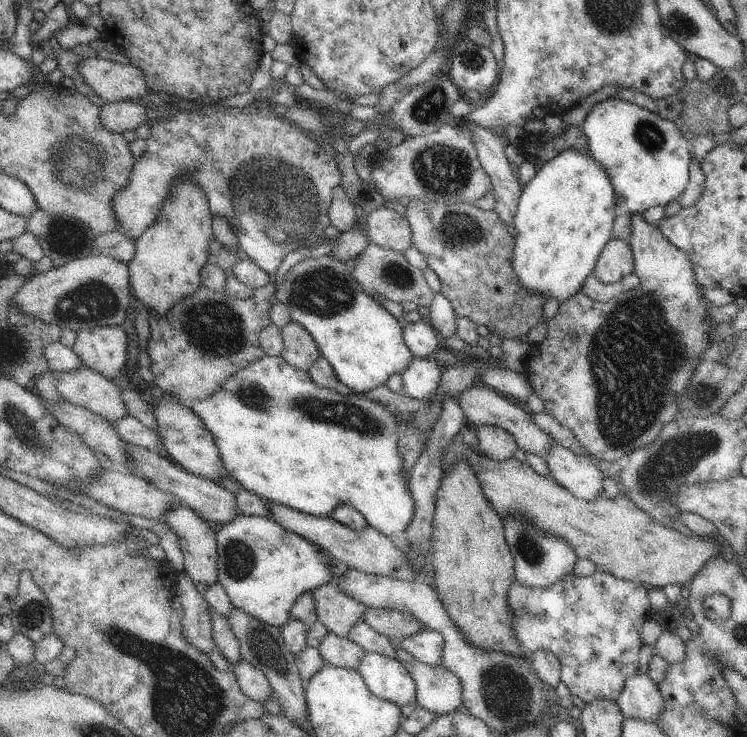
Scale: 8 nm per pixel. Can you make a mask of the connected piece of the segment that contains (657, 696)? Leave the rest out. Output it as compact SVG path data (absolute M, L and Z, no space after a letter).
M635 673L624 682L624 690L616 700L624 718L656 721L664 714L664 700L657 683L648 673Z

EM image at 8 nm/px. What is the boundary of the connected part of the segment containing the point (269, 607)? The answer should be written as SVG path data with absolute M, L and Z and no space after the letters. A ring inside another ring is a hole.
M238 516L216 533L216 542L218 582L236 608L242 608L262 624L286 625L300 596L316 592L334 578L334 558L305 538L284 530L270 517Z

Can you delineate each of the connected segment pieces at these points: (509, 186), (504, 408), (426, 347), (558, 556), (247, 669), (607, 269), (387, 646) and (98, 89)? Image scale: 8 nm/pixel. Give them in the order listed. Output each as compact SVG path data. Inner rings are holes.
M464 119L463 123L472 132L472 142L474 142L478 160L482 164L484 172L491 178L492 190L490 193L494 195L496 201L494 211L500 216L500 220L504 221L504 224L510 224L517 213L518 201L524 187L520 183L517 170L508 162L506 148L510 146L510 140L508 140L508 136L497 135L490 128L482 128L472 120Z
M470 386L458 398L456 404L460 406L465 422L474 427L480 425L500 426L515 436L517 445L525 453L537 454L538 456L546 456L550 450L550 444L554 442L554 438L550 434L546 434L544 430L540 430L534 423L533 414L527 408L521 408L511 401L507 396L503 396L491 387Z
M429 320L408 323L403 328L403 333L413 356L430 356L443 345Z
M510 514L503 522L505 537L514 560L514 576L520 586L545 588L563 580L564 576L574 570L577 558L572 546L564 538L550 536L532 524L526 516Z
M240 660L240 664L233 668L233 671L236 674L241 691L248 698L252 698L254 702L264 704L268 699L274 698L274 692L268 678L257 668L250 666L246 660Z
M610 239L598 257L593 273L604 284L616 284L634 273L632 249L624 240Z
M364 621L356 622L352 626L352 630L348 632L348 640L352 640L354 644L362 646L367 653L378 653L382 656L390 656L396 659L395 641L389 639L383 634L378 634L370 625Z
M82 58L77 72L84 83L105 103L120 101L141 102L146 100L148 84L144 82L144 74L134 65L94 58Z

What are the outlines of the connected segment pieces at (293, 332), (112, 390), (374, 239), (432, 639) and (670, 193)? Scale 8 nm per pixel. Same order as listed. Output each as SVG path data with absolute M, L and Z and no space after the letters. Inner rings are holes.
M292 321L281 328L281 333L283 338L281 357L292 368L298 368L298 370L308 373L310 368L314 366L316 359L321 355L314 338L310 336L304 326Z
M80 366L76 370L60 372L56 381L58 394L64 400L101 414L110 422L128 415L120 388L98 372Z
M384 204L367 216L365 224L369 242L376 246L401 253L413 246L407 218Z
M422 628L420 632L416 632L398 643L420 662L432 666L442 665L445 640L444 634L440 630Z
M612 96L588 111L582 130L587 136L590 156L606 170L612 182L616 206L639 214L652 206L668 205L684 192L689 181L691 138L672 120Z

